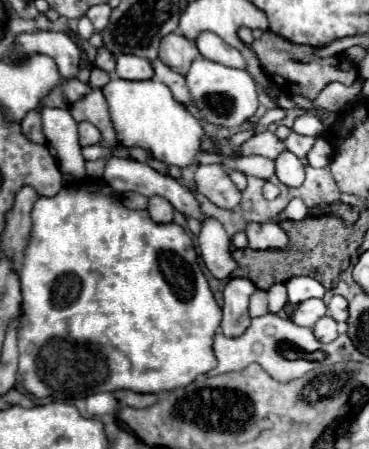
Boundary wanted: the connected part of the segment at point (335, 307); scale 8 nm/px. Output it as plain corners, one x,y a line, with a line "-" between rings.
332,296
330,304
328,304
328,314
336,320
336,322
346,322
348,320
348,302
342,296

